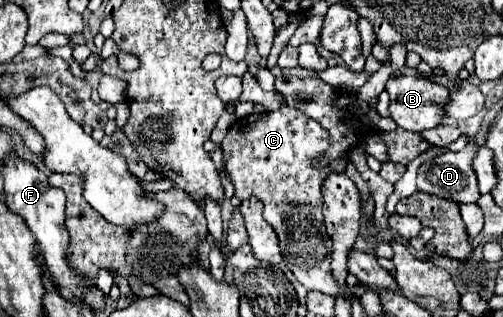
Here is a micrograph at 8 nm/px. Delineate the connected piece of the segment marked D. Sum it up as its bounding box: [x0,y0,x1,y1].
[417,146,479,204]

